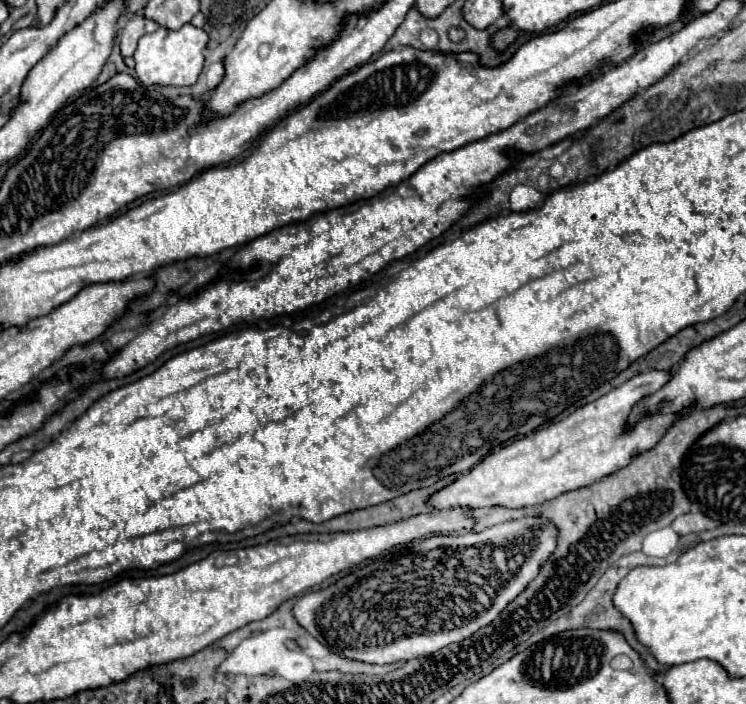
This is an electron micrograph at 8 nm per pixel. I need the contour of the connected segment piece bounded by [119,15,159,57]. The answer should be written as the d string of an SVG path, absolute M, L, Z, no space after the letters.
M135 15L133 19L129 19L123 29L121 29L121 35L119 35L119 43L121 43L121 55L127 57L127 55L133 55L135 47L137 47L137 41L145 35L145 33L153 33L157 31L159 25L143 15Z

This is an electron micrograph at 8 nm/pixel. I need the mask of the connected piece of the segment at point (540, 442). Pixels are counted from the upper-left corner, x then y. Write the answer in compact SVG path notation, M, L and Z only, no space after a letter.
M649 371L643 375L637 375L629 381L625 381L621 387L609 391L607 395L599 397L593 403L587 403L579 409L575 409L569 417L561 419L559 423L553 423L549 427L537 429L529 435L525 435L523 439L517 439L515 443L489 453L481 463L477 463L475 467L471 467L467 473L459 475L453 483L445 485L443 489L435 491L427 503L435 509L451 509L451 507L463 507L469 511L477 511L477 509L485 509L485 507L507 507L507 509L521 509L521 507L533 507L539 505L543 501L555 499L561 493L591 485L595 481L599 481L605 475L611 475L615 471L619 471L621 467L625 467L631 457L637 451L647 451L647 447L653 447L659 441L659 435L663 435L663 431L667 431L677 417L675 415L645 415L631 433L625 433L625 421L627 415L631 411L631 407L645 395L655 393L657 389L661 389L669 379L669 371Z

